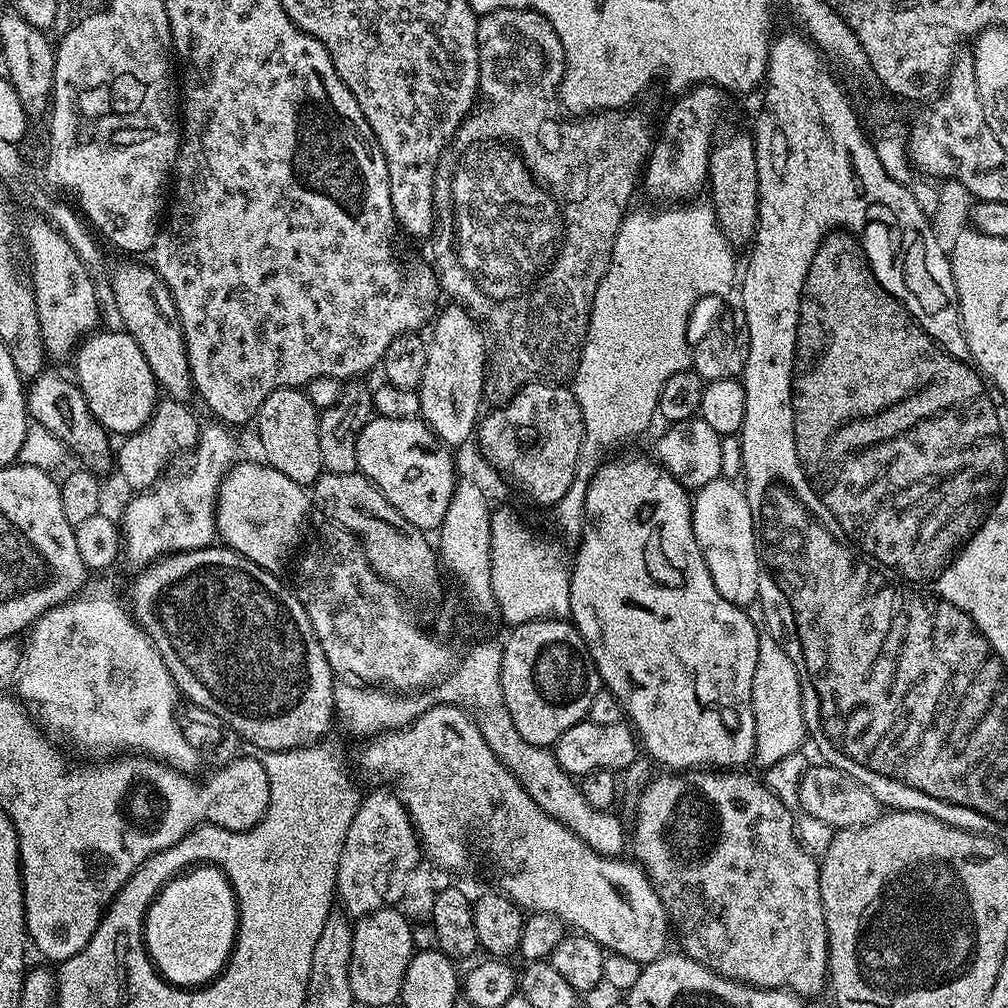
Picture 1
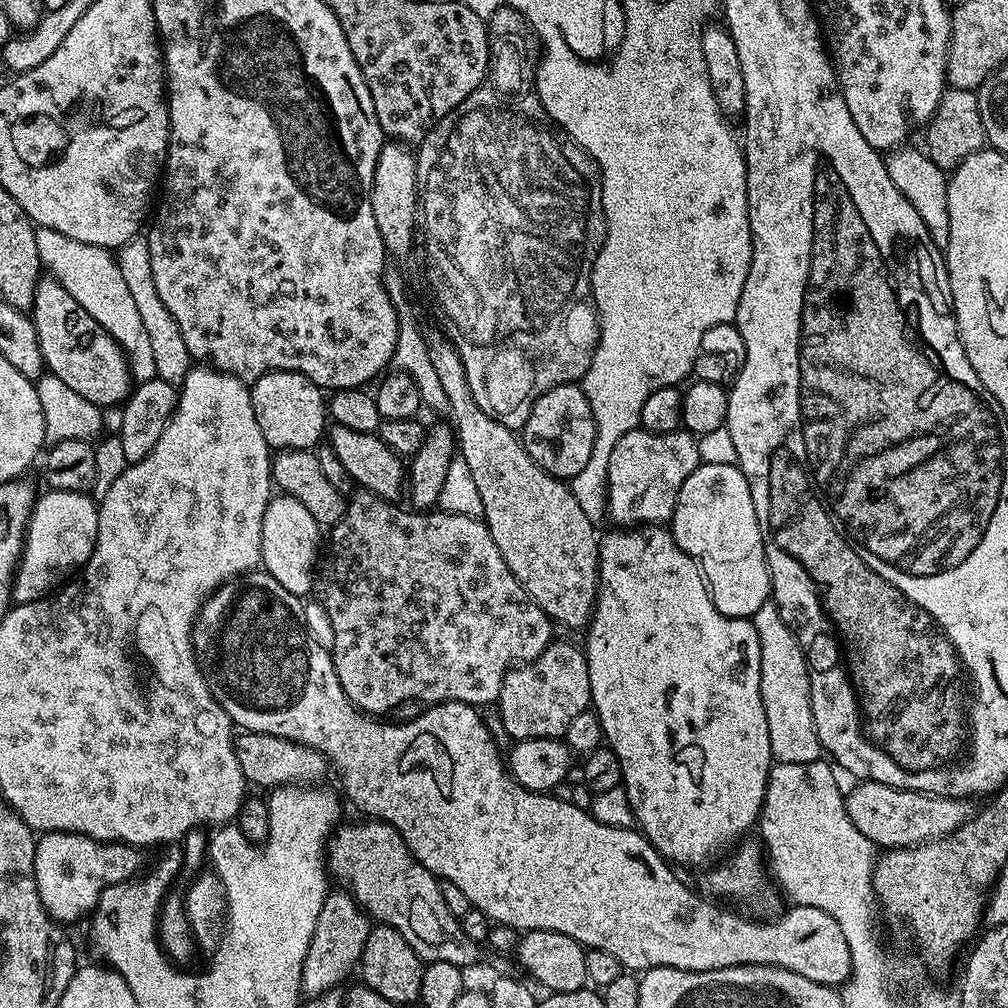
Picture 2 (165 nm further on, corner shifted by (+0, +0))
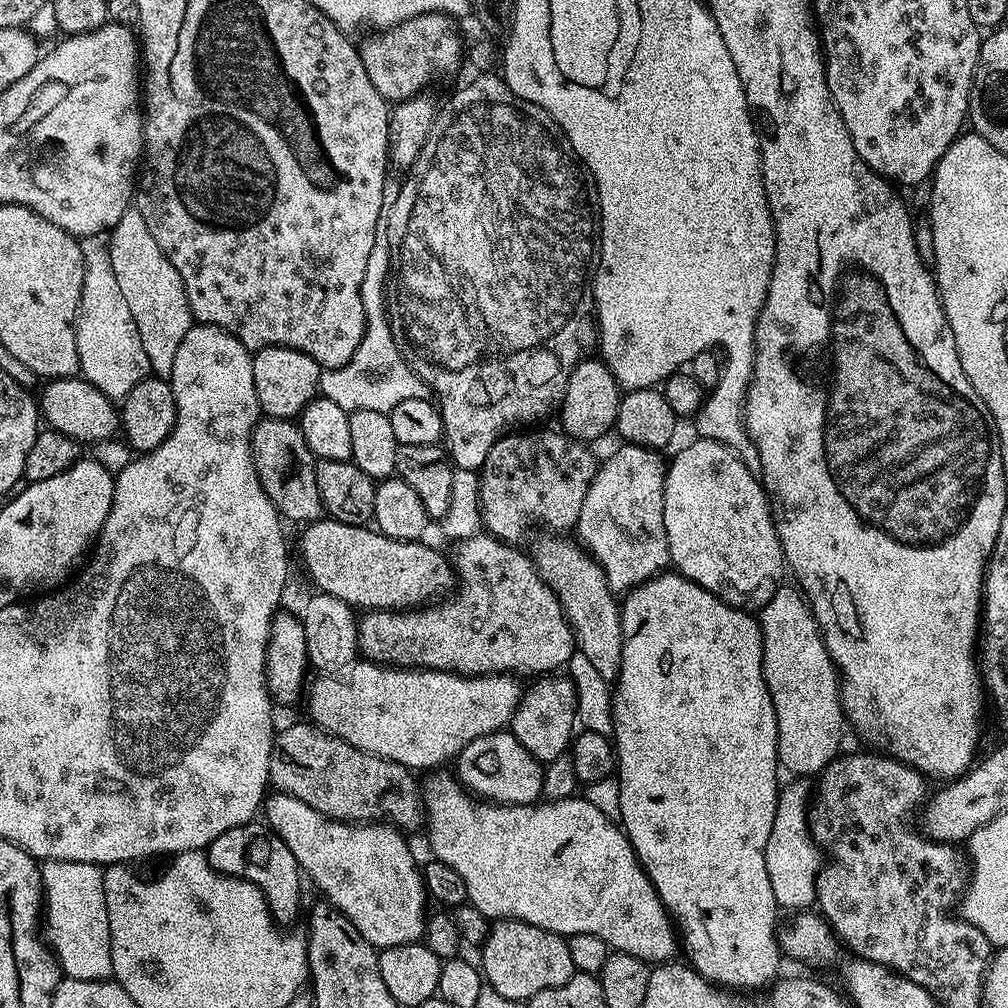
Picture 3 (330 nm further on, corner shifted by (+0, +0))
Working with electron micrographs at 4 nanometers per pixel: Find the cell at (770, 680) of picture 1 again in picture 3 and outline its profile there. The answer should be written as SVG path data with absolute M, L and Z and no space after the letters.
M780 586L759 609L760 633L764 639L762 666L778 722L779 767L793 772L793 777L811 778L823 772L841 751L840 731L846 728L846 717L840 704L836 666L820 637L812 608L799 587L791 587Z

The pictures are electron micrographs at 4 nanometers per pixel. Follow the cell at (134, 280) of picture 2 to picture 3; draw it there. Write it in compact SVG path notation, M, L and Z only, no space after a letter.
M135 206L128 207L122 218L118 218L106 243L110 266L114 266L114 279L122 290L122 298L126 298L126 306L130 306L134 326L138 326L142 350L146 350L146 358L150 358L151 375L171 381L178 346L194 323L182 278L178 270L170 266L170 258L162 254L162 246L158 246L150 230L146 230L146 222Z

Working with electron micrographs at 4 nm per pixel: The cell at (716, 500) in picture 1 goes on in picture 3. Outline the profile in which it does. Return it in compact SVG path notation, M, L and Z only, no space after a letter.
M696 438L673 460L669 459L664 474L664 525L670 550L671 565L680 575L715 594L732 607L760 608L780 587L786 565L784 551L772 521L768 494L757 473L746 470L725 444Z

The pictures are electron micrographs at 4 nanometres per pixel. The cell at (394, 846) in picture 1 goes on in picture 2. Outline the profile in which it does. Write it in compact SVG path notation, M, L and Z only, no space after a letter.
M348 890L329 891L322 902L322 910L318 910L318 926L314 926L314 938L310 938L310 950L306 950L306 958L302 962L301 993L311 998L343 985L343 980L351 972L353 975L359 965L369 931L369 917L352 893Z

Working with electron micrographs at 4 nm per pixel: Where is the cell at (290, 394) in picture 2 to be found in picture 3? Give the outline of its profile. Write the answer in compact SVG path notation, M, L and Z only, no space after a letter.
M274 344L270 348L259 349L253 355L252 369L254 370L254 394L258 394L260 410L264 416L292 420L299 417L305 406L317 399L320 392L321 366L305 352Z

